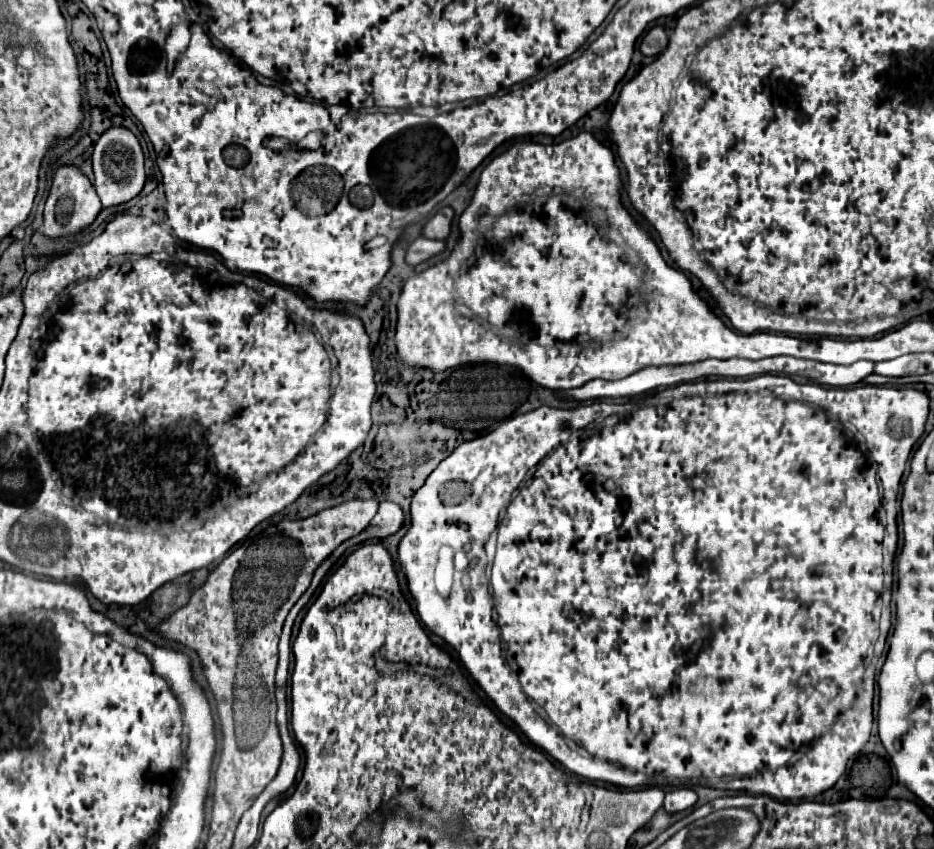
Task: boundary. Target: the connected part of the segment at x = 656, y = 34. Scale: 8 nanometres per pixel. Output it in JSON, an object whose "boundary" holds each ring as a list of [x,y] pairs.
{"boundary":[[[655,26],[655,28],[651,28],[645,34],[645,38],[643,38],[643,42],[641,42],[639,48],[641,48],[641,52],[645,56],[657,56],[667,46],[667,42],[669,42],[667,32],[661,26]]]}

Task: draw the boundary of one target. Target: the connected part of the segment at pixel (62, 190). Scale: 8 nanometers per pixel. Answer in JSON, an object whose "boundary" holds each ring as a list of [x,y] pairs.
{"boundary":[[[61,166],[53,176],[53,186],[45,202],[45,222],[41,232],[53,240],[77,234],[83,228],[91,226],[99,212],[101,212],[101,202],[87,176],[83,176],[81,170],[75,166]]]}

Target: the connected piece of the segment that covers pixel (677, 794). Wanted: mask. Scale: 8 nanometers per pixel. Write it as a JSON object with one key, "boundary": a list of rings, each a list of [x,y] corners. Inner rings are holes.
{"boundary":[[[677,788],[677,790],[667,792],[667,796],[665,796],[665,810],[669,814],[683,812],[683,810],[693,808],[695,802],[697,802],[697,794],[691,788]]]}

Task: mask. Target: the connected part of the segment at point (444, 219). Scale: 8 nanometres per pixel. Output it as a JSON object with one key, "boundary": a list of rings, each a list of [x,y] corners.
{"boundary":[[[449,206],[441,208],[441,210],[439,210],[439,212],[425,224],[425,228],[423,228],[423,236],[427,236],[427,238],[435,238],[435,240],[445,240],[445,238],[449,236],[449,232],[451,232],[453,216],[455,216],[453,208],[449,208]]]}

